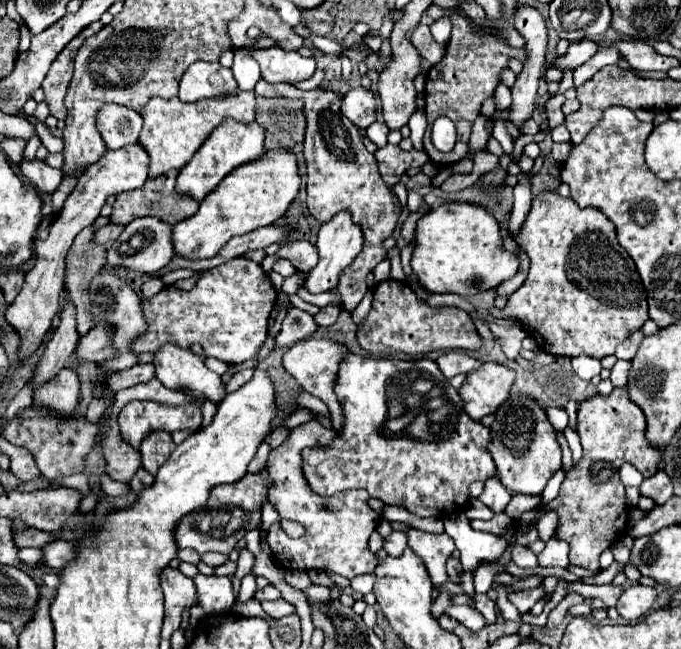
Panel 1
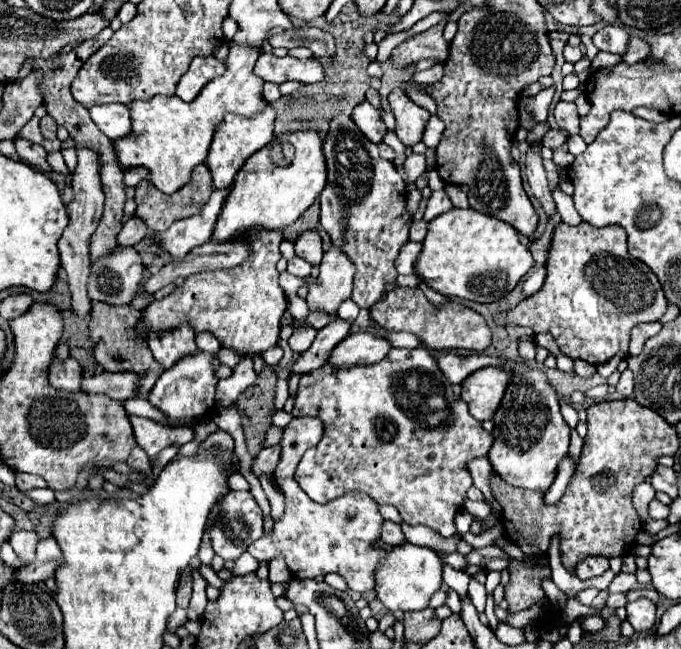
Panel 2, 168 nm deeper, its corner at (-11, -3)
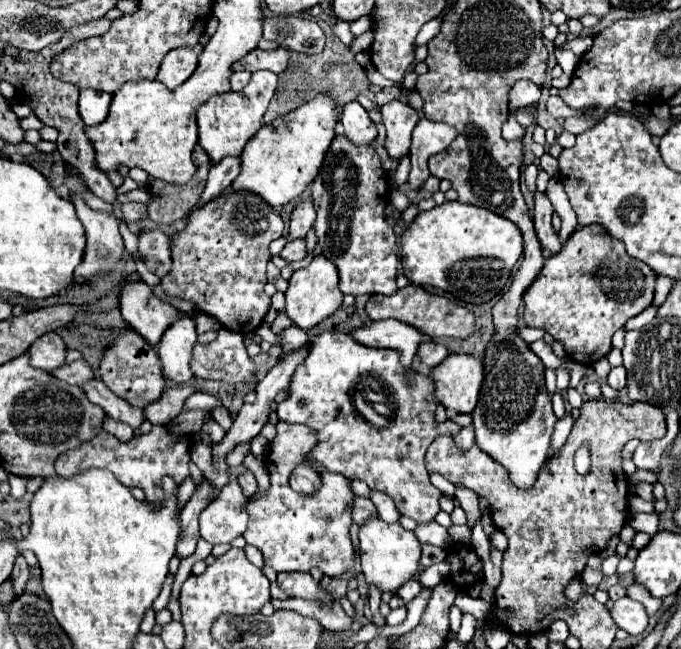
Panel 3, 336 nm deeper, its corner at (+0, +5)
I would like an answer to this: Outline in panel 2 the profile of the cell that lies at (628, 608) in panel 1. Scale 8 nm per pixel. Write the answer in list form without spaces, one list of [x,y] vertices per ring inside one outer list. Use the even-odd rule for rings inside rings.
[[[639,598],[627,604],[627,622],[635,628],[635,632],[649,632],[655,624],[655,604],[647,598]]]

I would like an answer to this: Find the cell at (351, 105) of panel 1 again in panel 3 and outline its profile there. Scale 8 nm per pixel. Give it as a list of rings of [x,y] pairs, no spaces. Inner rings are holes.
[[[352,100],[342,108],[342,116],[340,116],[344,134],[354,142],[354,144],[370,144],[378,130],[374,126],[374,122],[370,120],[368,112],[360,106],[360,102]]]

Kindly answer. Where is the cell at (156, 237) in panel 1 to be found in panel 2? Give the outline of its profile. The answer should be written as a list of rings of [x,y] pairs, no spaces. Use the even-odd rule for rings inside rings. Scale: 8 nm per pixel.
[[[213,190],[209,202],[203,206],[203,210],[195,216],[183,218],[175,222],[169,230],[157,234],[157,240],[161,242],[163,250],[173,258],[183,258],[189,250],[195,246],[201,246],[211,240],[211,230],[215,230],[215,222],[219,218],[219,210],[223,208],[225,198],[229,196],[229,190]]]

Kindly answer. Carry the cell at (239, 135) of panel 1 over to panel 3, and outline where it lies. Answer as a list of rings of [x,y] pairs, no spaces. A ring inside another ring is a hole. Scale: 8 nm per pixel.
[[[258,70],[252,74],[252,80],[240,92],[226,92],[222,96],[212,96],[206,104],[200,106],[198,118],[198,144],[212,158],[212,164],[220,162],[226,156],[238,156],[244,144],[252,138],[254,132],[262,128],[262,116],[270,104],[270,98],[276,90],[278,76],[268,70]]]

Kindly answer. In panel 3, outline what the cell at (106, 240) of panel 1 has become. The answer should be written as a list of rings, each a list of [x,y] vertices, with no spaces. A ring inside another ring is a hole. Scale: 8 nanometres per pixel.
[[[126,202],[122,204],[122,216],[124,222],[138,222],[146,216],[146,204],[138,204],[138,202]]]

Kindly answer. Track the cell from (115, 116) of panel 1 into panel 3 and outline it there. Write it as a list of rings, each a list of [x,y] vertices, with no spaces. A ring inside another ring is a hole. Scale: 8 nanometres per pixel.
[[[82,90],[78,108],[80,116],[86,126],[96,126],[106,120],[108,108],[110,108],[112,96],[108,92],[96,92],[96,90]]]

